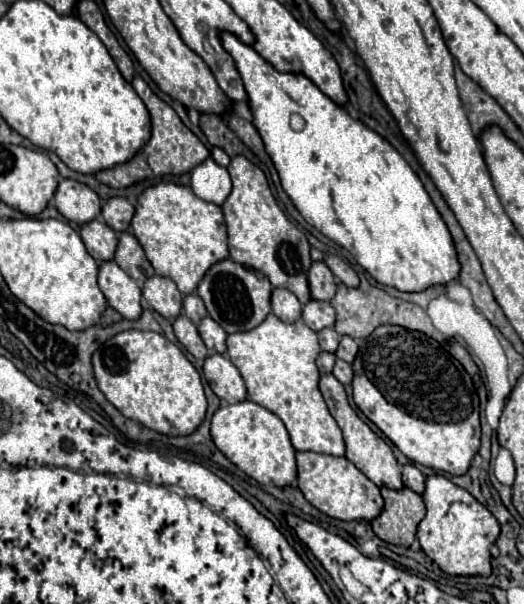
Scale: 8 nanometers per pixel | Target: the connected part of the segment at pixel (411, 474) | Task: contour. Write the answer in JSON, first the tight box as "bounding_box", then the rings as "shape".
{"bounding_box":[402,464,424,494],"shape":[[[406,464],[402,466],[402,482],[406,488],[422,494],[424,492],[424,474],[414,466],[414,464]]]}

